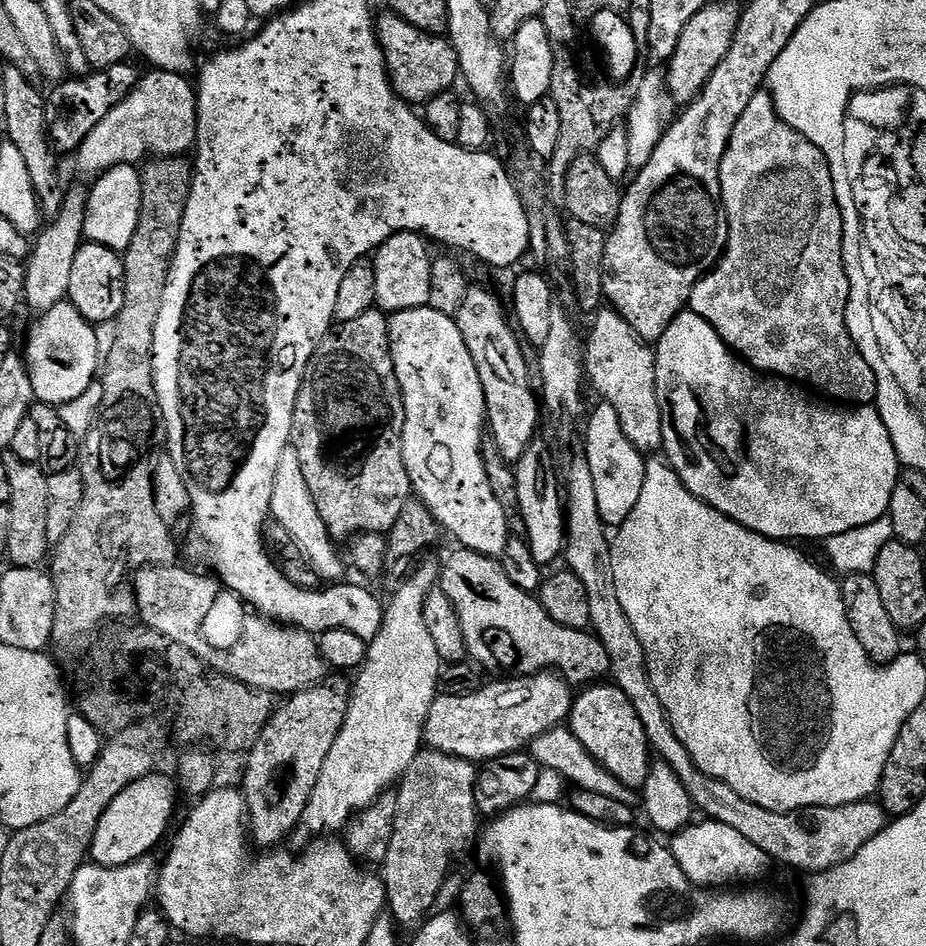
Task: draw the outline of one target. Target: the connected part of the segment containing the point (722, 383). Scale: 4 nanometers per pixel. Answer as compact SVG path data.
M691 310L681 312L668 323L659 340L655 341L654 351L656 353L656 393L664 435L662 452L665 452L663 455L667 463L672 465L678 478L686 486L686 490L694 494L702 503L718 510L726 518L738 522L746 530L763 536L765 540L781 542L796 542L792 540L827 542L832 536L855 533L855 528L864 528L875 520L883 521L887 517L890 498L901 479L902 465L884 425L884 419L880 417L875 407L856 406L851 410L840 410L844 412L835 412L832 408L819 408L814 401L807 400L800 393L803 391L799 387L793 386L783 378L769 378L737 358L732 349L720 339L719 334Z

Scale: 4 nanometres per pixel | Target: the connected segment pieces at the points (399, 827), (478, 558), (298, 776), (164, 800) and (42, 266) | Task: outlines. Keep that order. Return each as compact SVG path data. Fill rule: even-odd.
M421 750L399 779L400 793L394 797L396 821L392 827L386 858L382 862L386 908L397 925L419 925L433 911L437 903L436 896L449 879L448 867L451 866L452 859L467 846L472 835L477 835L478 811L474 796L477 773L477 769L469 761L459 760L457 756L448 756L445 752L435 750Z
M456 550L456 553L445 562L440 576L438 572L438 584L456 611L467 655L485 673L493 672L493 677L535 676L555 670L569 685L588 686L599 677L596 675L600 671L608 668L608 655L606 650L600 646L600 641L596 639L595 635L588 630L566 628L544 615L539 601L533 596L533 593L524 592L518 585L512 584L499 559L483 556L477 552Z
M328 682L319 686L305 688L302 692L294 692L283 701L280 709L269 715L264 723L264 729L260 731L256 745L247 753L248 769L244 772L244 788L242 795L246 805L246 828L250 833L250 840L260 847L260 850L272 850L284 839L291 837L300 827L303 811L314 792L314 786L318 783L319 772L326 763L326 756L330 748L338 738L343 728L343 722L347 718L349 693L335 692Z
M159 774L143 776L138 782L126 786L126 790L122 790L122 794L118 794L118 798L106 806L106 814L102 814L94 830L91 863L101 864L103 868L117 868L145 859L149 855L148 851L163 838L172 820L175 795L173 781Z
M65 199L61 210L48 225L35 237L36 245L32 248L32 257L24 268L24 294L25 305L36 311L36 314L51 312L59 308L68 300L68 287L70 286L70 270L74 266L74 254L78 254L84 240L84 219L88 209L87 199Z

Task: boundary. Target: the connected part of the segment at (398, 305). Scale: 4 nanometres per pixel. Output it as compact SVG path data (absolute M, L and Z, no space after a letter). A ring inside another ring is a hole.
M399 232L381 244L374 253L374 304L385 313L425 307L430 301L434 257L428 253L429 241L418 232ZM385 308L385 309L384 309Z

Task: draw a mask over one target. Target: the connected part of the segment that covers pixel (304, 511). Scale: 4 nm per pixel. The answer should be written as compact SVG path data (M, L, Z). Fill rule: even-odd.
M289 442L283 448L275 463L276 480L272 488L272 506L270 509L273 519L275 518L284 526L285 530L297 540L302 548L306 559L309 560L313 570L326 582L339 581L346 571L346 564L334 543L325 523L322 522L321 515L318 514L314 500L310 496L309 488L302 473L302 464L299 461L298 450L295 443Z

